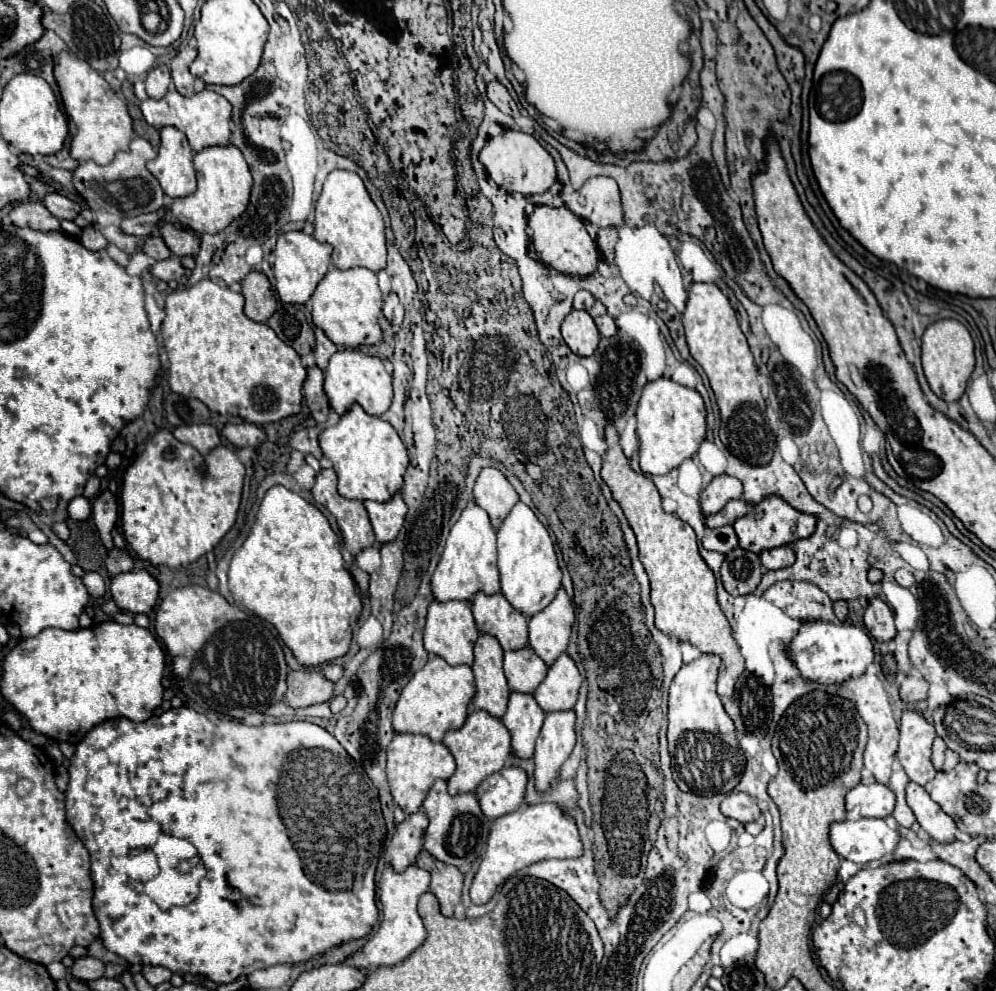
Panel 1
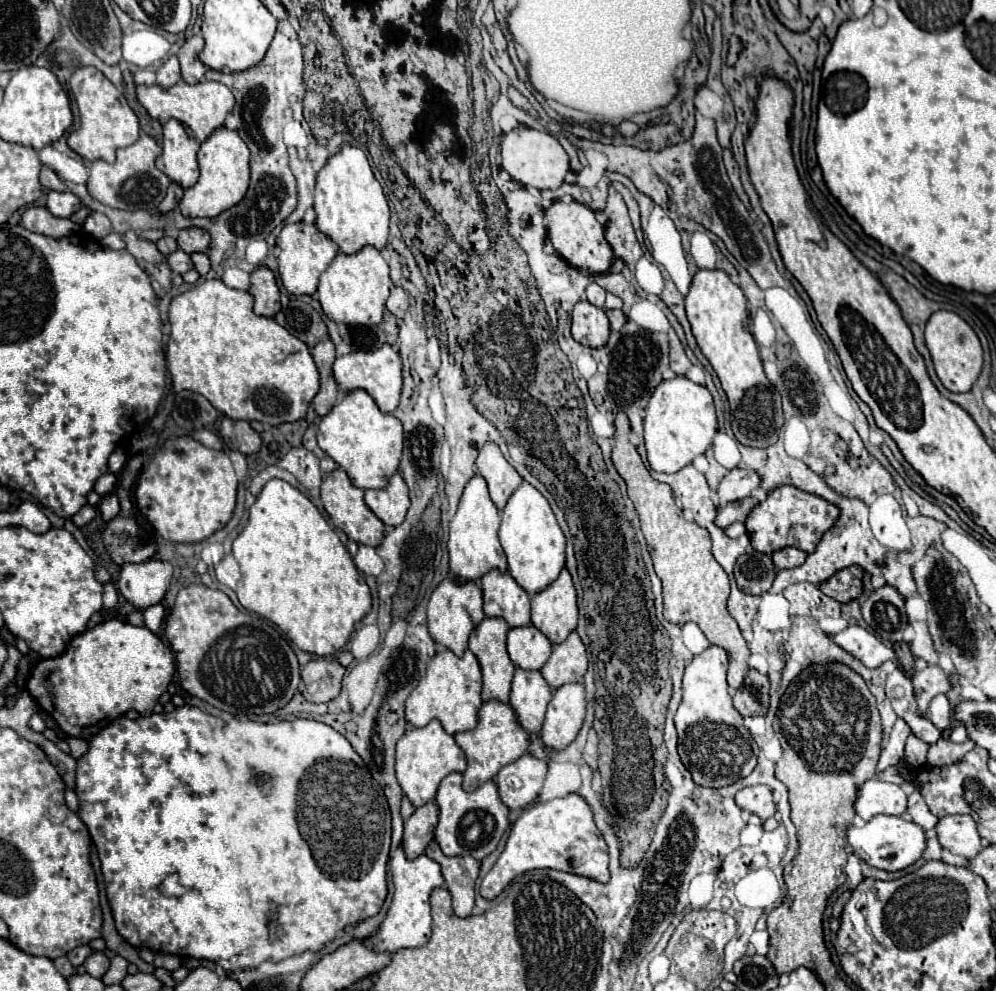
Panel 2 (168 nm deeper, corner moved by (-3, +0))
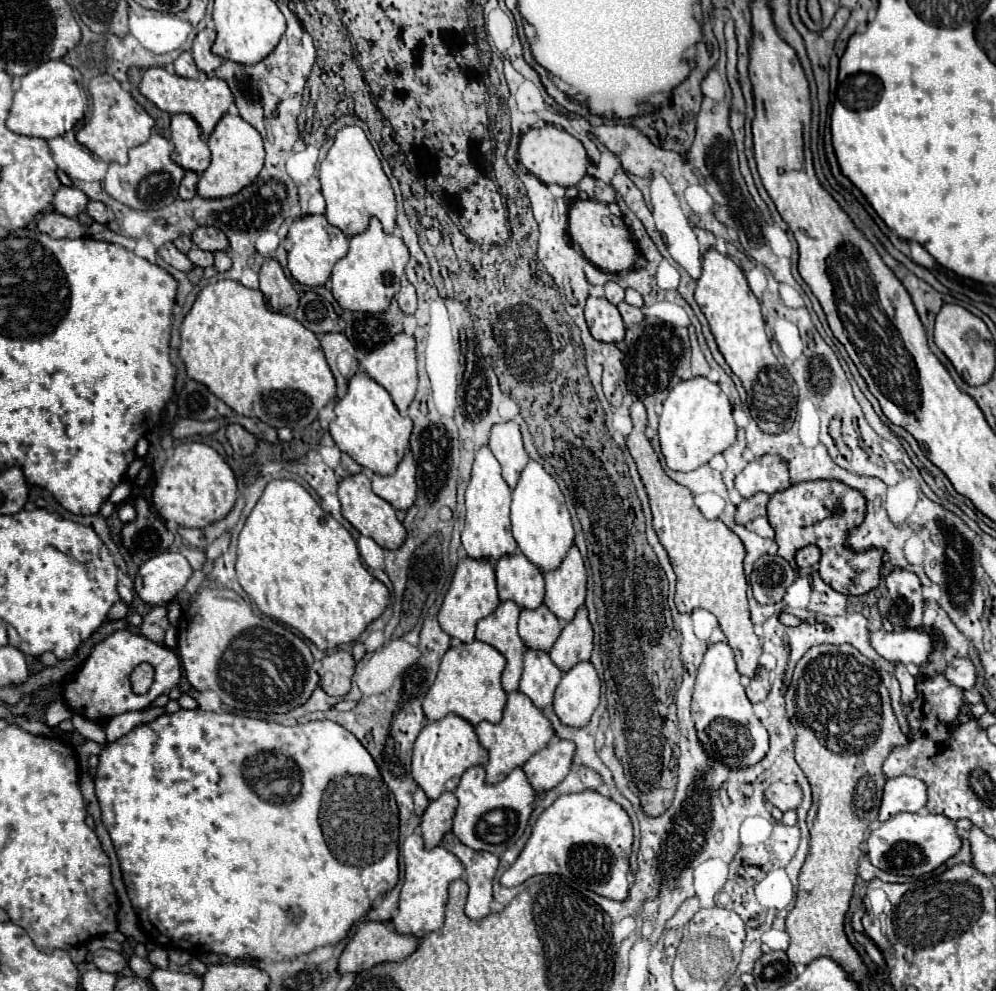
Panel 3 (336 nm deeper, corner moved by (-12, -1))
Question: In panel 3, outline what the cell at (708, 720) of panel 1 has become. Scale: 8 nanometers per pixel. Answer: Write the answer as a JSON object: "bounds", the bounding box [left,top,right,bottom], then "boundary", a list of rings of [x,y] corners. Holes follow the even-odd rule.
{"bounds":[691,643,769,767],"boundary":[[[715,643],[707,649],[697,673],[691,715],[697,735],[711,757],[725,759],[729,767],[749,767],[759,763],[769,749],[769,735],[763,723],[755,717],[753,705],[739,681],[733,649],[727,643]]]}

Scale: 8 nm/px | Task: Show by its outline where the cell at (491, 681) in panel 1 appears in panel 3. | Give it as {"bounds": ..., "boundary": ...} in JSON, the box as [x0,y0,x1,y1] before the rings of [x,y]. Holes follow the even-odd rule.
{"bounds":[475,601,527,693],"boundary":[[[503,601],[491,615],[487,615],[477,623],[475,631],[475,639],[489,643],[491,647],[495,647],[499,653],[505,655],[507,667],[503,671],[503,689],[507,693],[517,691],[519,687],[523,671],[523,653],[527,649],[517,633],[519,613],[521,607],[515,601]]]}

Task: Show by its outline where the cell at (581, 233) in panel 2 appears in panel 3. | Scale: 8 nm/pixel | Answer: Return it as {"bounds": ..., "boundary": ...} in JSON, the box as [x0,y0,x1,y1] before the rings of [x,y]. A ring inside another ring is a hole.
{"bounds":[569,199,639,273],"boundary":[[[585,199],[575,201],[569,209],[569,235],[571,239],[581,247],[583,255],[597,267],[601,267],[607,273],[619,273],[633,267],[639,251],[637,245],[629,233],[629,227],[625,225],[621,215],[613,215],[609,211],[607,203]]]}

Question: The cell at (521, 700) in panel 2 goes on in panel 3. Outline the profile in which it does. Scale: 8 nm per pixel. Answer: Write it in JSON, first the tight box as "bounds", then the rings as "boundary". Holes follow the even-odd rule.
{"bounds":[519,649,561,709],"boundary":[[[527,649],[519,691],[525,693],[539,709],[545,709],[553,703],[553,693],[561,681],[561,675],[561,669],[553,665],[547,651]]]}

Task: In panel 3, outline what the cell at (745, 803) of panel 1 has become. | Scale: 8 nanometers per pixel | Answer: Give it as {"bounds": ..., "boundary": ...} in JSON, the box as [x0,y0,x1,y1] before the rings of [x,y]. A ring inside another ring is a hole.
{"bounds":[765,781,803,811],"boundary":[[[777,781],[777,783],[773,783],[773,785],[767,789],[765,797],[767,797],[767,801],[773,803],[777,809],[789,811],[789,809],[797,809],[797,807],[799,807],[803,793],[801,793],[801,787],[799,787],[797,783],[789,783],[789,785],[787,785],[787,783]]]}

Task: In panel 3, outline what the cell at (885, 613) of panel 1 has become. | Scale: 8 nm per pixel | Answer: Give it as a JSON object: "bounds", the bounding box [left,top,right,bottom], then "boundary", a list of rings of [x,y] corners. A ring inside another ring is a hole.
{"bounds":[879,569,925,629],"boundary":[[[893,569],[885,577],[889,595],[879,599],[879,611],[885,615],[893,629],[921,627],[925,599],[921,595],[921,581],[913,571]]]}

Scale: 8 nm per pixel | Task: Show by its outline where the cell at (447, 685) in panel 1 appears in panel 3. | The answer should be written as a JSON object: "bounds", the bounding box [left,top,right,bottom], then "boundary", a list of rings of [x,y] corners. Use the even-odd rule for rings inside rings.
{"bounds":[423,641,507,725],"boundary":[[[483,641],[461,643],[451,647],[443,659],[435,683],[423,699],[423,711],[427,719],[443,719],[449,713],[455,713],[469,723],[477,725],[481,721],[497,723],[503,717],[507,703],[507,693],[501,687],[501,673],[505,669],[505,657],[491,645]]]}

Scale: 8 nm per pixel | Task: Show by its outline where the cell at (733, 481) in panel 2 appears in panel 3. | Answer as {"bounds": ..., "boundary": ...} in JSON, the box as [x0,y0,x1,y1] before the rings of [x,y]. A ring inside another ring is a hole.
{"bounds":[735,455,791,497],"boundary":[[[765,455],[763,459],[751,461],[735,479],[735,489],[743,497],[753,497],[759,491],[773,495],[787,487],[791,487],[789,465],[777,455]]]}

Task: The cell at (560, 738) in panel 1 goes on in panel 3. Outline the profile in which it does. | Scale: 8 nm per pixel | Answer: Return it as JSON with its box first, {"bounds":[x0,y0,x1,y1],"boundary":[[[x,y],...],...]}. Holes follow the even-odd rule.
{"bounds":[553,661,601,727],"boundary":[[[581,661],[565,671],[557,685],[553,707],[559,719],[569,727],[583,727],[589,723],[599,705],[601,681],[591,661]]]}

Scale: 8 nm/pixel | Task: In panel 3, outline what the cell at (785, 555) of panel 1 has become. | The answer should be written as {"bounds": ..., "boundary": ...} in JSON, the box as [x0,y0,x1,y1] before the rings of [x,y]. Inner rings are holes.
{"bounds":[795,545,821,567],"boundary":[[[807,545],[807,547],[797,551],[795,559],[797,559],[799,567],[811,567],[811,565],[819,563],[819,555],[821,555],[821,551],[817,545]]]}

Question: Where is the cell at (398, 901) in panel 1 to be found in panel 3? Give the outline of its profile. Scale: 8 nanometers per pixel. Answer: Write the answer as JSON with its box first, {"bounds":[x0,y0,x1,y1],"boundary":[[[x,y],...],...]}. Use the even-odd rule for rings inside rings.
{"bounds":[393,833,465,937],"boundary":[[[413,833],[405,839],[403,845],[403,859],[405,859],[405,881],[401,887],[399,909],[393,917],[395,931],[403,935],[417,935],[423,937],[439,929],[445,921],[445,905],[447,905],[447,887],[451,881],[463,877],[465,867],[457,855],[449,853],[445,847],[437,845],[433,849],[425,849],[423,837]]]}

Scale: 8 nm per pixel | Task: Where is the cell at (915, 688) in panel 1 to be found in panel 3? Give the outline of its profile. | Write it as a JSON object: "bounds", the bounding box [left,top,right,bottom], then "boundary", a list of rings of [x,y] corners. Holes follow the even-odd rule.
{"bounds":[945,657,977,691],"boundary":[[[957,657],[957,659],[953,659],[953,661],[947,665],[945,677],[947,677],[947,681],[951,681],[953,685],[969,691],[969,689],[973,689],[975,683],[977,683],[977,669],[975,669],[975,665],[973,665],[971,659],[967,659],[967,657]]]}

